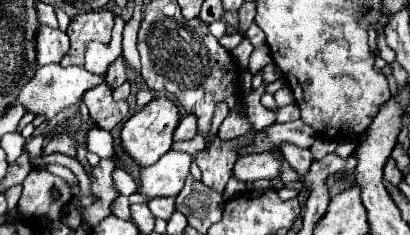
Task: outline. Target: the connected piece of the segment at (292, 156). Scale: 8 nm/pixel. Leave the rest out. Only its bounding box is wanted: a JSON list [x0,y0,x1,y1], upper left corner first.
[281,146,313,182]

